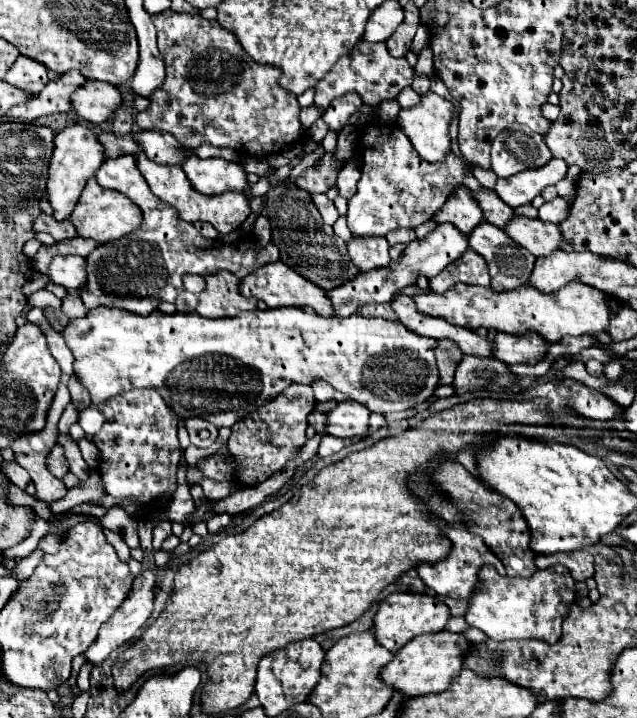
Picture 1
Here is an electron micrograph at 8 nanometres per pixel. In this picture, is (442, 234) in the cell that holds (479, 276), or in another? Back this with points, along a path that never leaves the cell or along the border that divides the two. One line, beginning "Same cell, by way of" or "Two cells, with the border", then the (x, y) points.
Two cells, with the border (429, 278), (435, 277), (447, 265), (458, 261), (467, 252), (467, 249), (470, 248)

